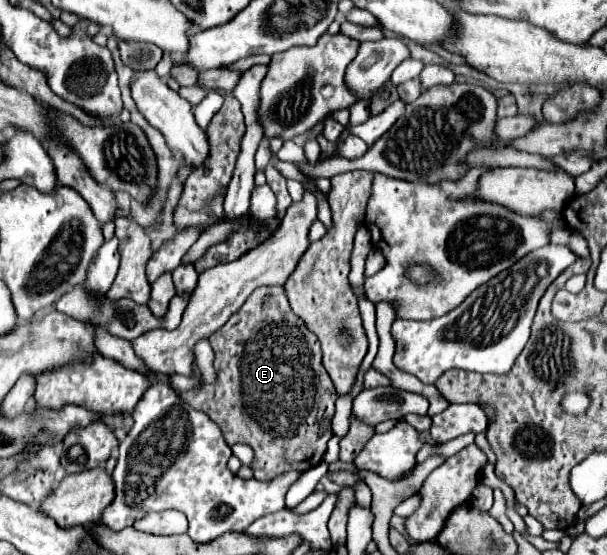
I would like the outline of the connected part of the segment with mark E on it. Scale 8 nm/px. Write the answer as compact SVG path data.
M256 289L246 299L246 303L226 321L226 325L210 335L210 345L214 349L216 381L212 385L204 383L194 363L192 377L198 381L198 387L180 391L180 397L198 411L208 413L210 419L216 421L224 431L228 445L246 443L254 449L254 461L250 465L250 469L254 471L254 479L268 481L284 471L308 471L316 467L326 453L328 439L332 437L330 423L334 417L334 401L338 399L338 393L330 381L328 371L322 365L318 337L288 307L284 289Z

